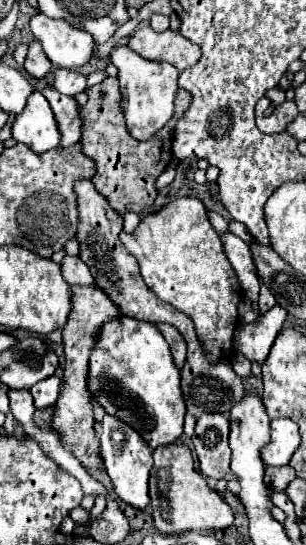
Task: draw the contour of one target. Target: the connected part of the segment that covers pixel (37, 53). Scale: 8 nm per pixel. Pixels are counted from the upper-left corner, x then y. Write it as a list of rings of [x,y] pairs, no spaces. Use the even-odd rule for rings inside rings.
[[[33,40],[29,44],[29,52],[27,52],[27,58],[25,58],[25,70],[31,76],[35,76],[37,80],[45,78],[51,70],[51,62],[47,60],[47,56],[45,56],[43,48],[37,44],[37,40]]]

